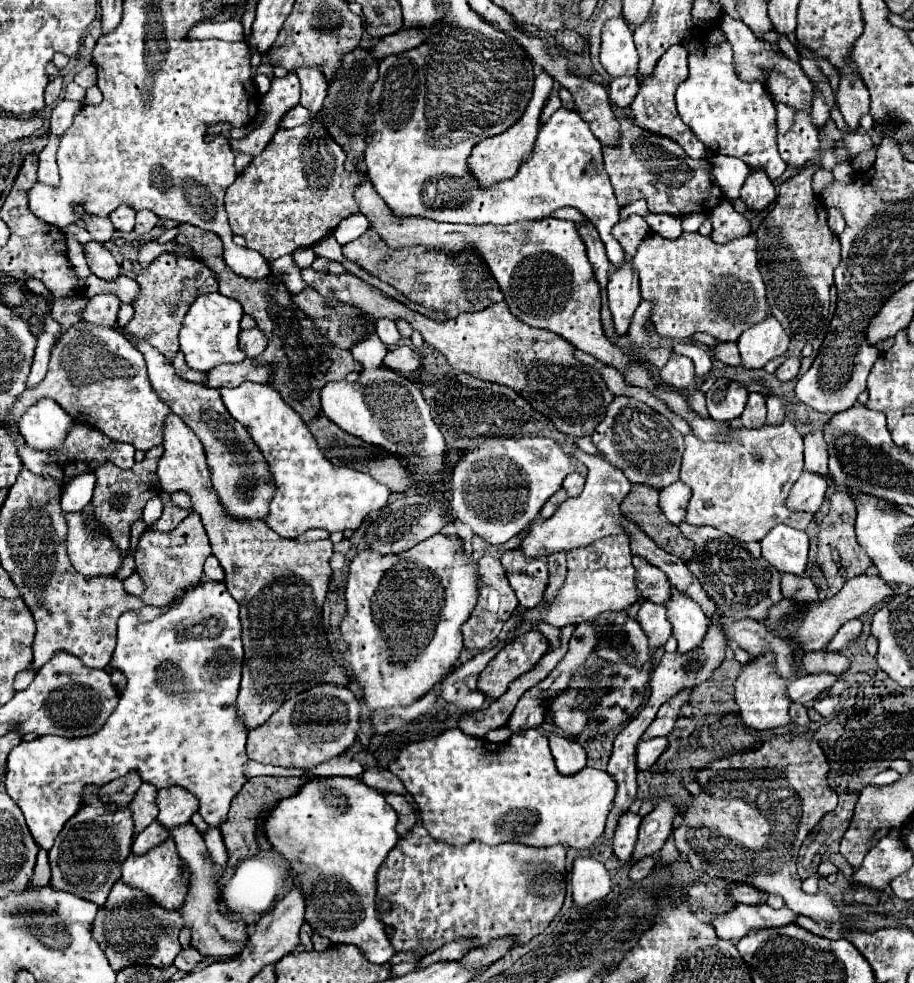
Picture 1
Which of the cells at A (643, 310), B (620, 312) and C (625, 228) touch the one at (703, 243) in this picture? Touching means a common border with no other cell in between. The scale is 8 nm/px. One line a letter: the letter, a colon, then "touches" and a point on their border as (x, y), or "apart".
A: touches (653, 304)
B: touches (637, 278)
C: touches (640, 244)

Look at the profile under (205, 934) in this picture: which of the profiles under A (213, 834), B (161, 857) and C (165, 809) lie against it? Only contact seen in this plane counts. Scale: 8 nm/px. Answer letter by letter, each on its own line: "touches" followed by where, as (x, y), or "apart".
A: touches (208, 850)
B: touches (186, 867)
C: touches (179, 825)

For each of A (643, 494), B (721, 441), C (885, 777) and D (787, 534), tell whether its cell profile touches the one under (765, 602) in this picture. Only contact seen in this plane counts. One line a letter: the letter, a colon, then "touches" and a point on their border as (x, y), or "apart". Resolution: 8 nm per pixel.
A: touches (688, 539)
B: touches (722, 531)
C: apart
D: touches (766, 559)

